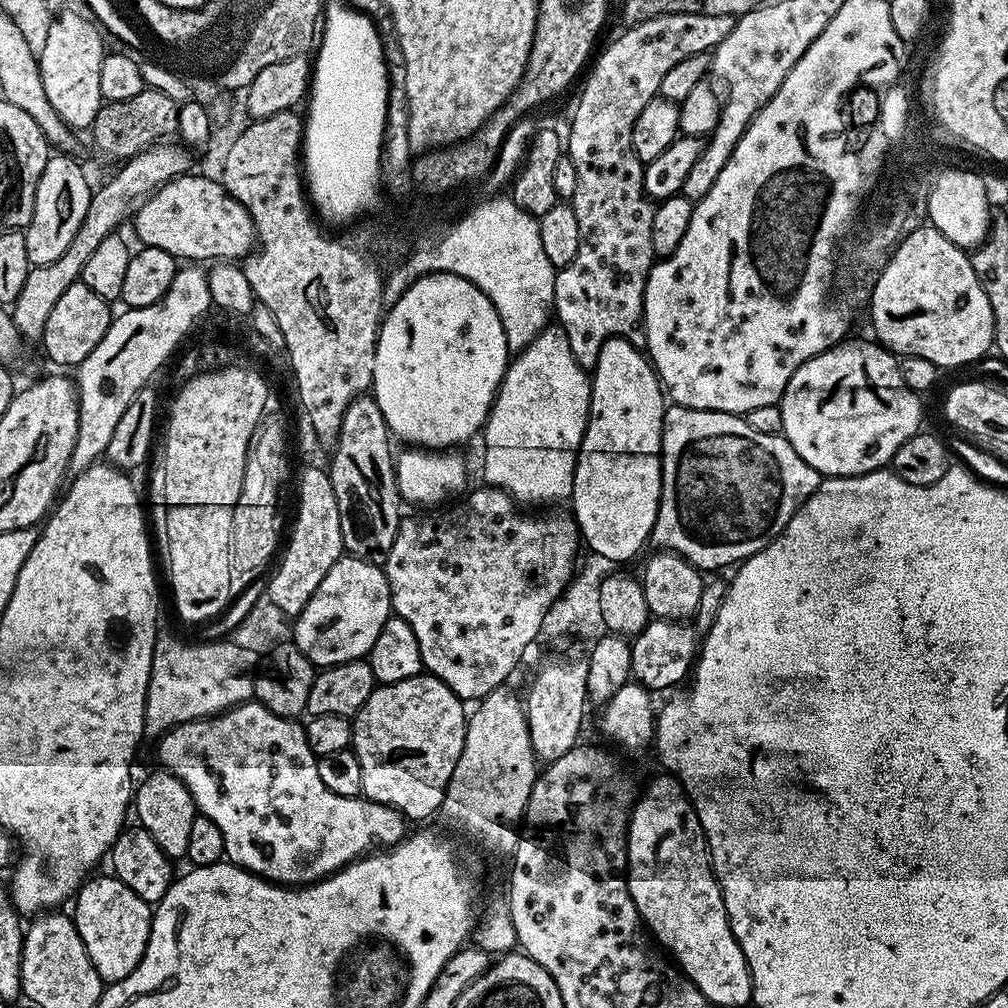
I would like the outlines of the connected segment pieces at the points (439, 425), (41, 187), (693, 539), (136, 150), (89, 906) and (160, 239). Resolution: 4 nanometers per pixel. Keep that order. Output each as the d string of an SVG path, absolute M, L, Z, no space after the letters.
M446 272L446 278L442 278L436 292L418 292L408 288L394 306L387 309L380 326L380 334L376 338L376 357L370 392L382 414L384 425L397 441L405 440L408 443L405 445L415 446L420 450L452 450L456 448L455 444L466 443L475 432L477 435L487 423L488 414L492 411L492 404L496 401L496 393L500 391L500 383L504 381L504 373L507 372L509 363L510 353L506 334L502 330L498 310L492 305L490 298L478 285L471 284L466 278L456 276L453 272Z
M68 154L53 155L40 179L35 181L34 188L36 197L30 201L32 220L23 229L23 234L29 265L39 266L58 262L58 258L66 254L70 242L74 242L74 234L78 234L78 226L82 226L82 218L86 218L94 189L88 185L83 170Z
M679 406L669 407L664 414L664 433L660 443L660 469L662 470L662 490L660 491L658 514L652 527L651 543L653 545L656 543L657 549L675 553L681 560L685 560L694 568L699 568L704 574L724 570L720 568L730 567L729 569L731 569L733 566L749 560L754 554L758 554L771 540L777 540L782 534L782 530L790 522L790 518L808 501L810 494L814 494L814 490L820 485L822 479L820 473L814 471L798 455L794 446L790 446L790 442L785 440L783 435L758 434L758 430L754 430L754 426L750 426L743 415L734 412L707 412L697 408L681 408Z
M145 87L144 91L134 94L134 98L126 98L126 102L101 103L98 114L94 118L90 135L96 148L104 156L123 162L138 155L145 148L163 141L177 131L180 104L174 98L157 89Z
M93 875L80 885L74 896L74 905L76 904L74 919L76 929L86 946L86 954L90 958L94 970L98 970L105 985L110 985L126 978L126 974L130 974L136 969L138 962L142 962L152 929L153 909L142 898L138 898L138 894L134 894L134 890L130 890L130 886L126 886L121 880L116 879L115 875L107 875Z
M197 174L178 176L174 186L153 191L139 207L134 212L139 243L166 250L184 262L236 262L249 255L248 243L256 240L256 228L248 219L247 210L225 193L219 180Z

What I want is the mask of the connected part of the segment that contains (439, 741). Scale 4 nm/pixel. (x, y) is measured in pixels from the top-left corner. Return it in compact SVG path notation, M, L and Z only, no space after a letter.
M421 674L402 682L373 688L370 698L366 698L351 721L350 748L362 766L363 795L367 799L400 809L409 821L424 820L443 809L448 783L462 754L466 727L466 708L464 712L463 702L452 692L455 692L453 685L431 674Z

